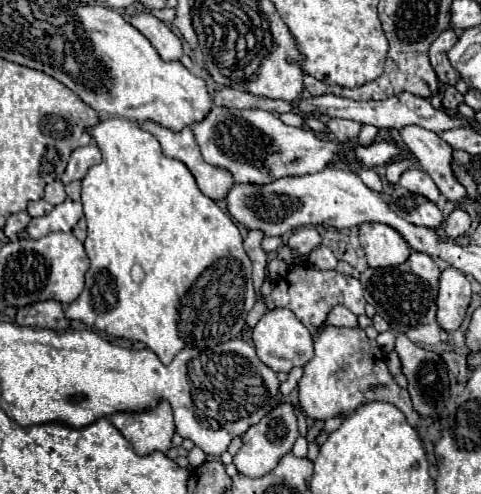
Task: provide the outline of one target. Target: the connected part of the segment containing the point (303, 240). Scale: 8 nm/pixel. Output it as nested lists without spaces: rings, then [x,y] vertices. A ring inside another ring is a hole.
[[[299,227],[287,239],[287,245],[293,251],[293,257],[309,255],[319,243],[321,243],[321,235],[317,233],[315,227]]]

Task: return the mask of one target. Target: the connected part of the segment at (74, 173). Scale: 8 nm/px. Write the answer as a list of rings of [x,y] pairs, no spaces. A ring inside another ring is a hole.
[[[87,145],[87,147],[77,147],[73,153],[71,153],[71,159],[67,163],[67,169],[65,173],[61,175],[61,181],[67,185],[71,181],[77,181],[77,179],[83,179],[83,175],[87,173],[87,169],[95,163],[99,163],[101,155],[99,155],[99,149],[93,145]]]

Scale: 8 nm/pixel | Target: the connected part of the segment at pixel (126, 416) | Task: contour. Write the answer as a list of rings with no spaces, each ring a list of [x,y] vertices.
[[[163,399],[157,403],[155,409],[139,413],[117,411],[109,419],[127,439],[131,439],[139,455],[147,455],[147,451],[165,453],[173,445],[171,443],[171,437],[175,433],[173,411],[171,405]]]

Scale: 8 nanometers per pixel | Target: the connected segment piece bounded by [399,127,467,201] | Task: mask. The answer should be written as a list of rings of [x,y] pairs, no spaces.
[[[403,127],[399,129],[401,139],[409,145],[411,153],[417,157],[421,167],[431,175],[439,191],[449,201],[463,201],[465,189],[453,173],[453,149],[443,143],[443,139],[423,127]]]

